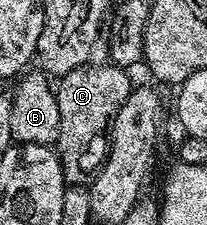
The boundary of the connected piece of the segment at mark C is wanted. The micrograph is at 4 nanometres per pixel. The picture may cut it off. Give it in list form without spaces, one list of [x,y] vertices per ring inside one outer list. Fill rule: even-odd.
[[[87,64],[57,79],[56,93],[60,104],[60,136],[56,143],[58,158],[67,183],[86,186],[106,160],[108,131],[116,112],[128,100],[132,81],[125,69],[113,64]]]

